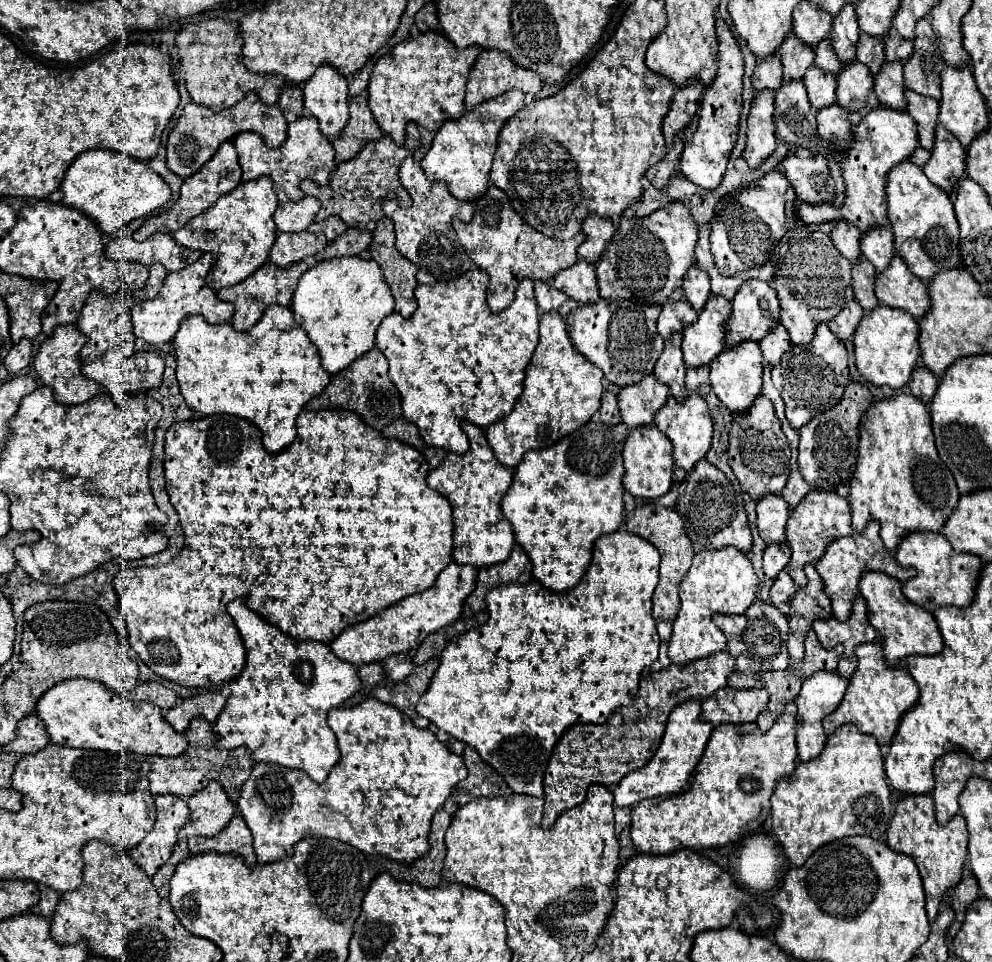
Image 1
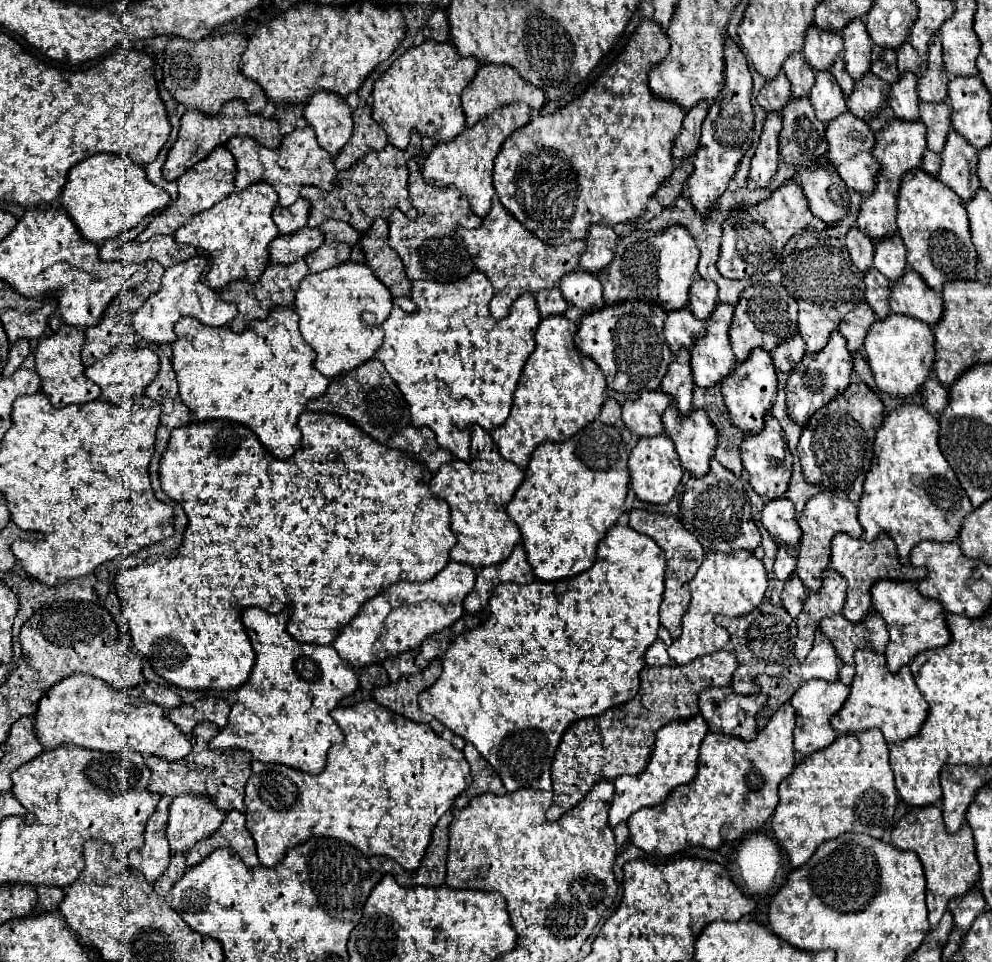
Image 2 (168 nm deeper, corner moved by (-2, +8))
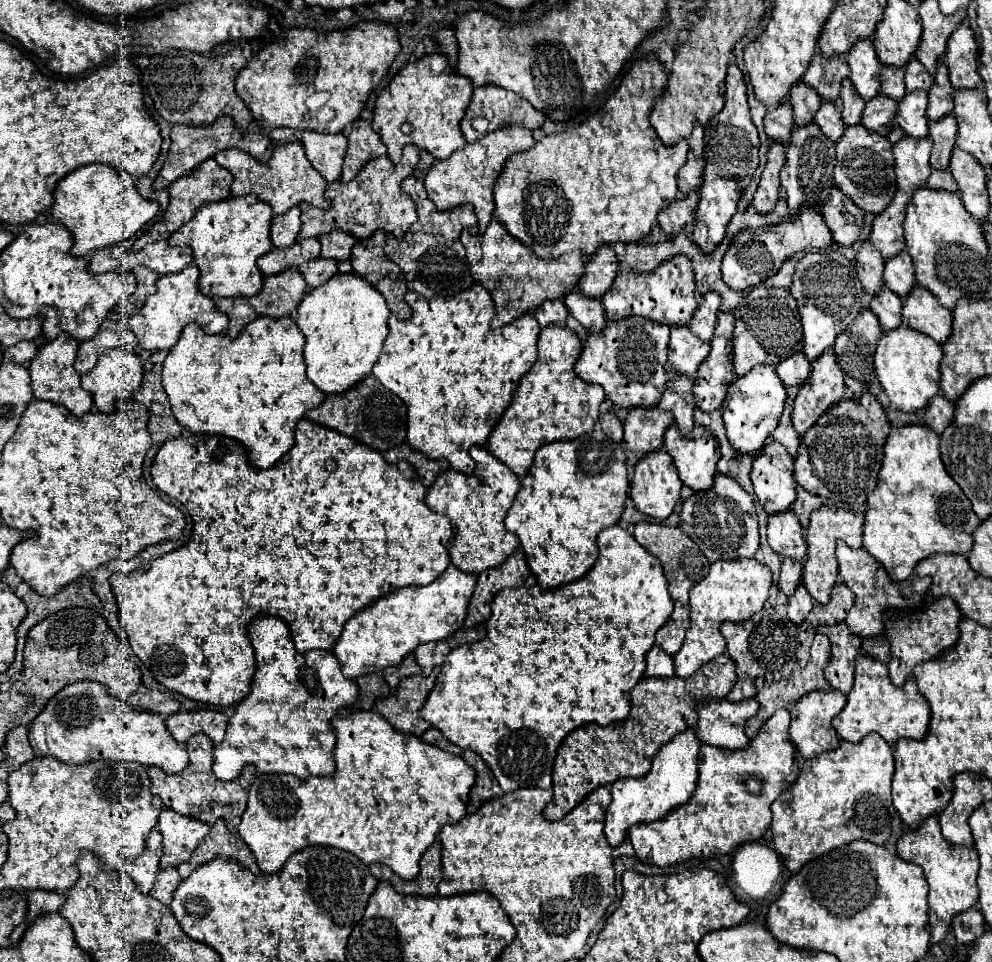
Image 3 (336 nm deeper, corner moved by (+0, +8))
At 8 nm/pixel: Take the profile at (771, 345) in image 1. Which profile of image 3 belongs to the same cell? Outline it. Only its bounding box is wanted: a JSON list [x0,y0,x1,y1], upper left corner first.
[776,353,812,387]

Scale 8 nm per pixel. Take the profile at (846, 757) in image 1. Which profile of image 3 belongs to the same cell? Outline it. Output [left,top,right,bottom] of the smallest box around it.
[772,733,896,873]

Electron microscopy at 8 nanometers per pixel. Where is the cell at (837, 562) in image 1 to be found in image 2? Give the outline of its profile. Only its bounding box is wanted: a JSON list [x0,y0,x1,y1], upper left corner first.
[830,533,926,623]

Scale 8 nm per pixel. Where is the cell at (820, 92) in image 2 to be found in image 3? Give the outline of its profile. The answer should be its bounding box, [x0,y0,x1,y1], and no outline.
[816,99,846,143]

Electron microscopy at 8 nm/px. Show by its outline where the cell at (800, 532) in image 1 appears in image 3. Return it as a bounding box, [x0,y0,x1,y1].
[802,507,864,605]

